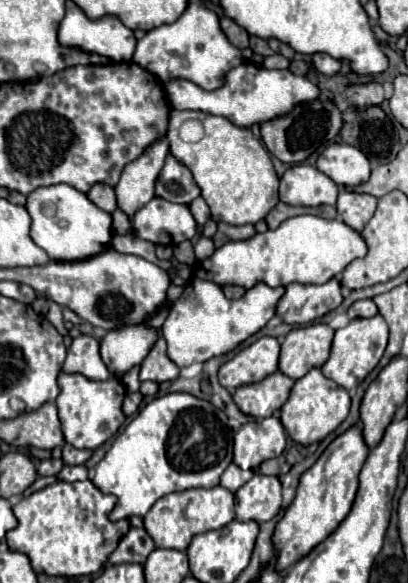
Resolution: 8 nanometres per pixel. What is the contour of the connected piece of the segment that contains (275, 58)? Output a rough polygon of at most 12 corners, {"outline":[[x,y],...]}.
{"outline":[[282,54],[264,58],[264,68],[288,68],[290,60]]}

